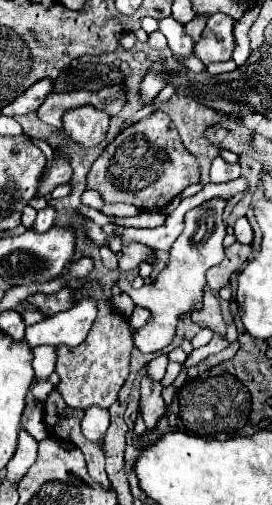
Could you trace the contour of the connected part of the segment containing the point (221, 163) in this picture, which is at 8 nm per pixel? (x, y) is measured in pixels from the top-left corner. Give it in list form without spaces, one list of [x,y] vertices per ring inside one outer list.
[[[217,155],[211,161],[211,169],[209,171],[210,183],[227,183],[227,181],[239,177],[241,175],[239,171],[241,171],[241,165],[239,163],[227,163],[221,155]]]

